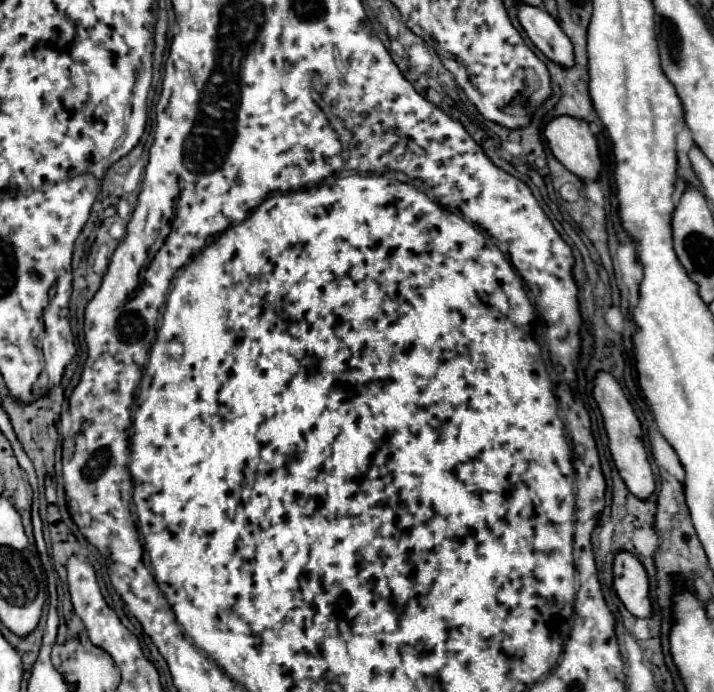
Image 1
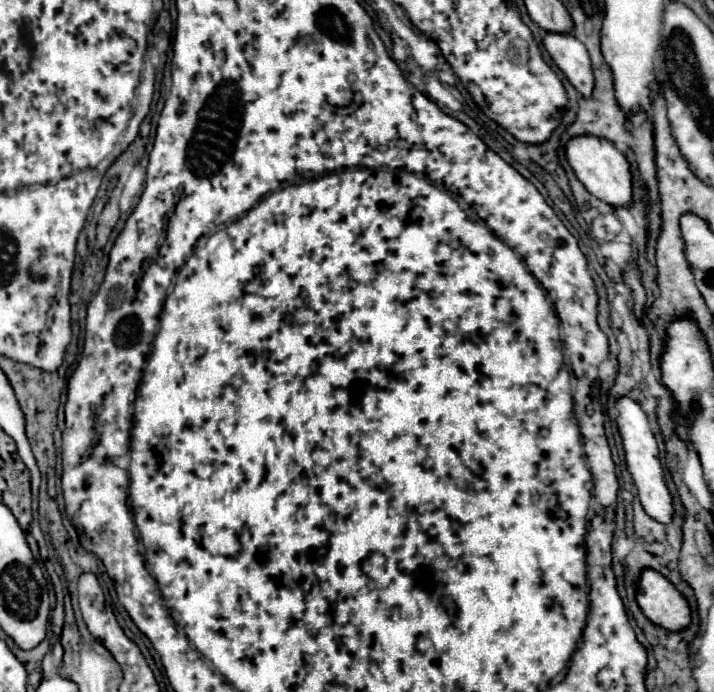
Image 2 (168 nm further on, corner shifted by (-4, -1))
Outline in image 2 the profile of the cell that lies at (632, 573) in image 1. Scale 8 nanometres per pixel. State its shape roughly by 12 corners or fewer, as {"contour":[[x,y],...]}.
{"contour":[[642,571],[636,601],[652,623],[682,631],[686,597],[658,571]]}

